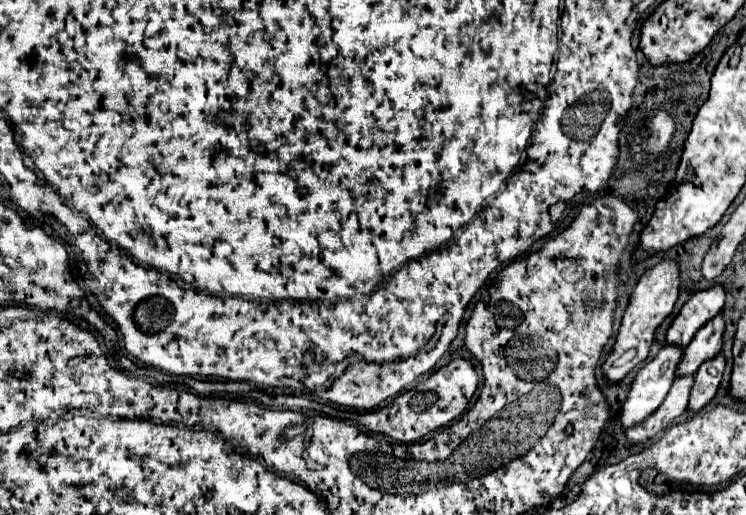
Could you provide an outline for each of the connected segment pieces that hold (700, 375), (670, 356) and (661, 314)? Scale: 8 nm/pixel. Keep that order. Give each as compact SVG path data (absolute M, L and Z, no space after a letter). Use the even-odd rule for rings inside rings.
M718 354L712 360L706 360L698 372L694 374L694 386L690 390L690 400L688 400L688 412L700 412L716 394L718 384L722 380L724 372L724 356Z
M664 346L652 362L638 370L630 386L630 392L622 404L620 412L622 430L628 430L644 422L644 418L648 418L662 404L676 378L674 372L680 358L682 358L680 348Z
M664 260L660 264L656 264L654 268L650 268L640 282L636 284L630 302L624 310L624 318L620 324L620 330L616 334L616 342L610 350L610 354L606 356L602 368L604 368L604 378L612 384L620 382L634 366L638 366L642 360L646 360L648 350L652 346L654 340L654 330L658 328L658 324L672 312L674 302L678 298L678 288L680 288L680 278L678 278L678 264L672 260Z

